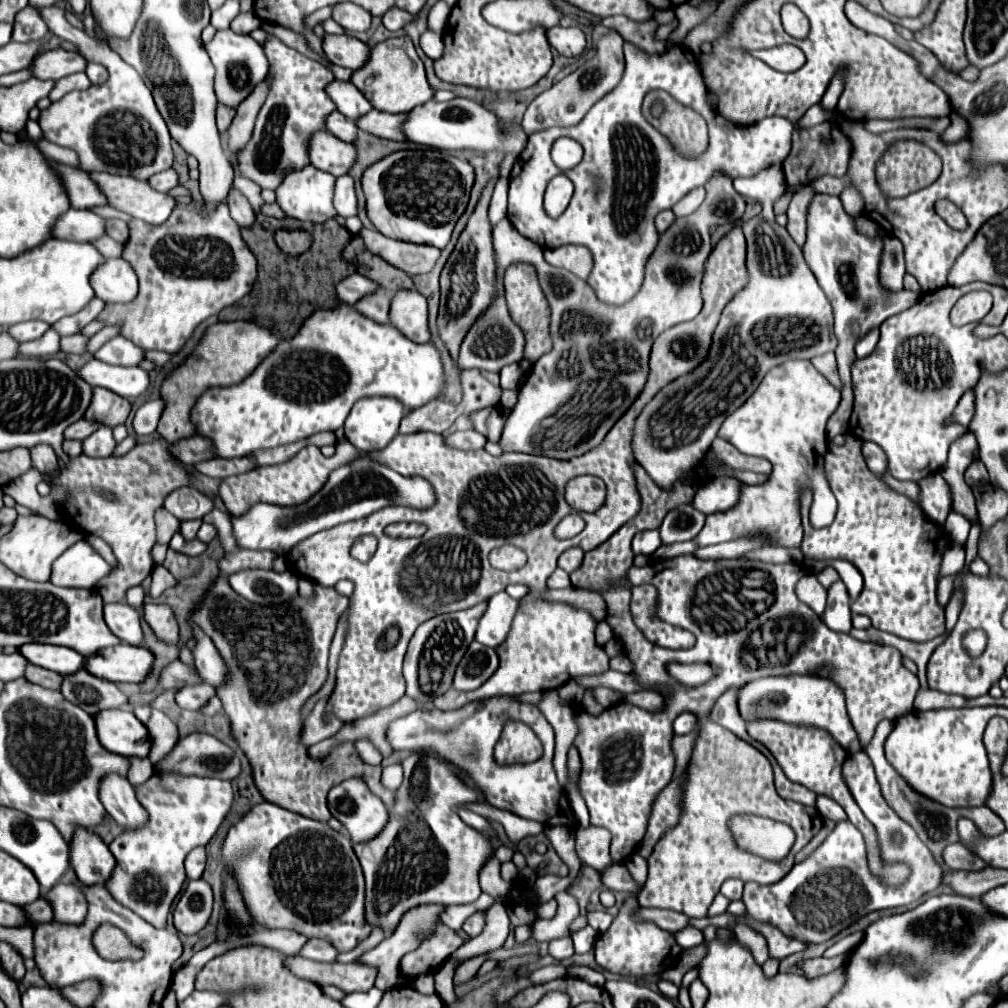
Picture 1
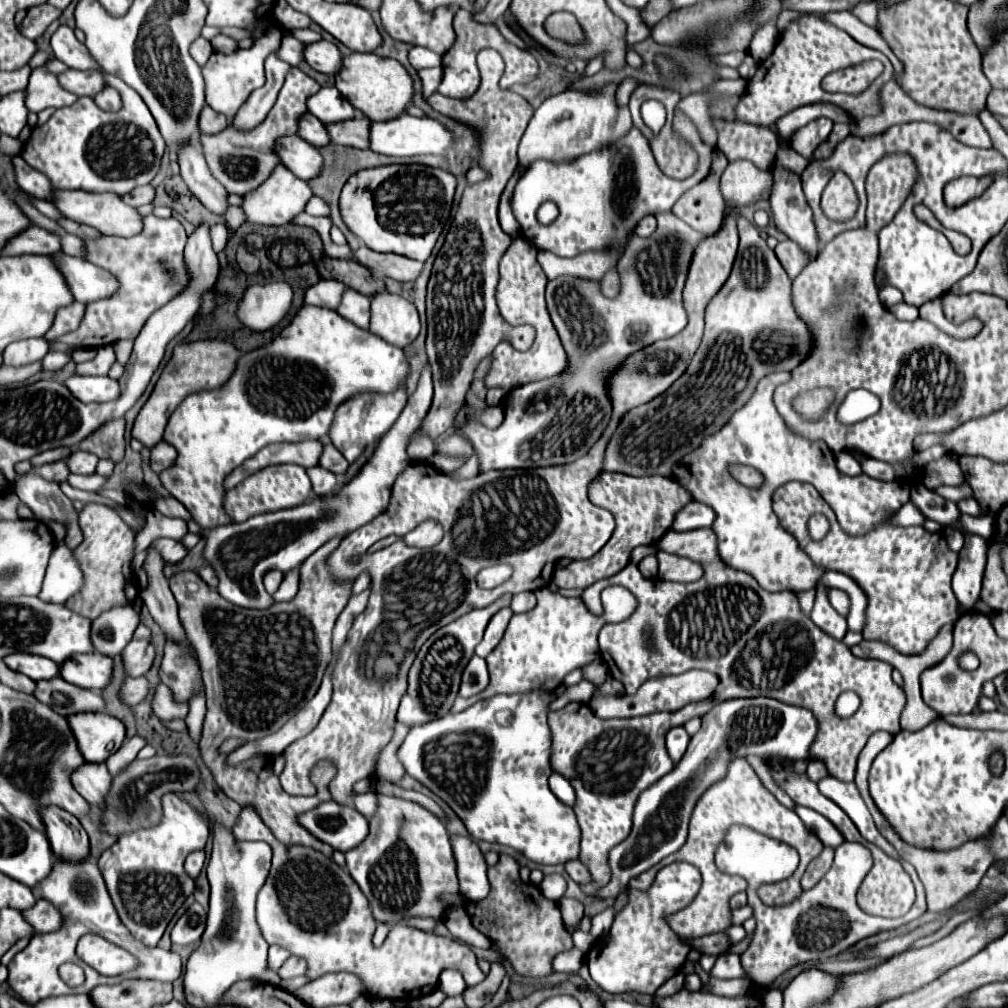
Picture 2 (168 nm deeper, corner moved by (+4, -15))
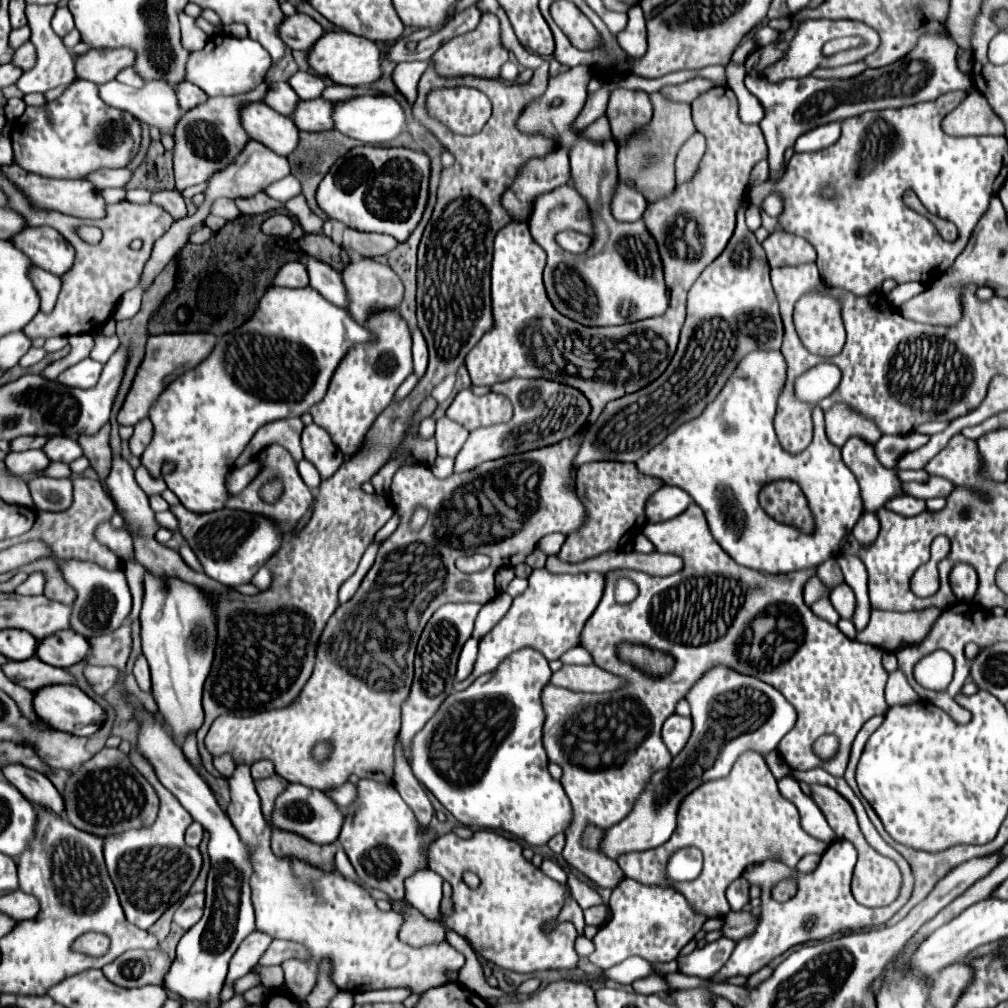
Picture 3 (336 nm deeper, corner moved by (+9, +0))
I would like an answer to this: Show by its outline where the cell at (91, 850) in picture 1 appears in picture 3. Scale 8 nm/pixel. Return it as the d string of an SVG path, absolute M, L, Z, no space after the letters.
M9 764L3 770L5 778L35 806L41 806L45 810L51 810L53 814L63 814L65 812L65 802L57 788L51 784L49 778L43 774L29 770L21 764Z

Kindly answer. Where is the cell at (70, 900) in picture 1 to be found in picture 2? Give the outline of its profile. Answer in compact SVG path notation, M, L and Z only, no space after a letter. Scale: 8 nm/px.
M38 899L28 911L22 911L22 917L38 933L50 933L62 927L62 917L58 909L54 909L46 899Z

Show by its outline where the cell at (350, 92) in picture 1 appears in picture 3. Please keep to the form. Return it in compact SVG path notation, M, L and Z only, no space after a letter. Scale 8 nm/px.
M295 72L289 78L291 88L299 94L301 100L313 100L313 98L321 98L323 90L327 88L325 80L317 74L309 74L309 72Z

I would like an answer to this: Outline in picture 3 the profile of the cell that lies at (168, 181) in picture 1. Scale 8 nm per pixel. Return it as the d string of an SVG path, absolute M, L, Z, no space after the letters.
M129 168L97 170L91 176L87 176L87 180L91 180L95 184L95 188L103 190L103 188L125 188L129 184L131 176L133 176L133 170L129 170Z

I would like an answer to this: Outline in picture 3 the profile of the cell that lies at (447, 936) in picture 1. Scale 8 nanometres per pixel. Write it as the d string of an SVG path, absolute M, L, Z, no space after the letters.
M237 764L229 778L231 802L227 816L237 828L239 836L253 848L253 876L251 876L251 900L255 908L257 930L283 940L301 942L309 950L307 960L285 960L281 964L285 972L285 986L297 998L305 1000L315 986L317 964L323 958L333 962L333 982L339 990L363 992L381 988L409 986L413 992L425 992L427 988L447 982L445 970L461 970L465 956L457 952L449 942L429 944L413 948L399 940L403 916L397 912L381 912L365 886L341 876L337 870L321 870L307 862L289 856L275 856L269 838L271 830L261 814L259 796L249 772L249 764Z

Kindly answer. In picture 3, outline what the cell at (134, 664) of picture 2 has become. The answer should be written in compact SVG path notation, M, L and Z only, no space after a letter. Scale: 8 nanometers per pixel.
M123 624L111 634L97 636L89 640L91 650L89 650L89 664L97 666L115 666L119 670L125 668L125 662L131 654L131 626Z

